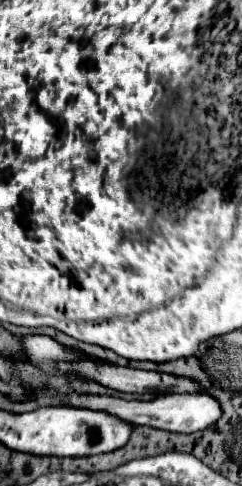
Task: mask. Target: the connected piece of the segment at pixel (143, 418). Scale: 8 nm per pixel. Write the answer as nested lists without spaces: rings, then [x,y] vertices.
[[[78,393],[74,399],[70,397],[72,407],[78,409],[92,409],[92,411],[104,411],[112,413],[116,417],[122,417],[122,421],[128,421],[130,425],[148,425],[170,433],[194,433],[208,429],[220,419],[220,405],[216,399],[212,399],[206,393],[182,393],[182,395],[160,395],[152,401],[126,401],[120,397],[108,397],[108,395],[84,395]]]

